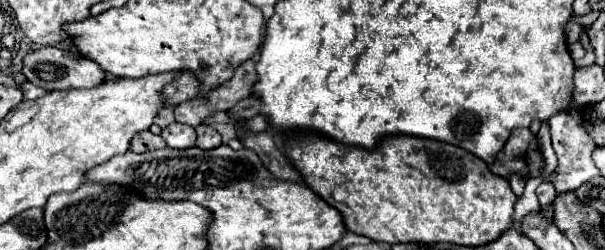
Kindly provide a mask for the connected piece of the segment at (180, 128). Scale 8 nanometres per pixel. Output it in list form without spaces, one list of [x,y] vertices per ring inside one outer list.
[[[172,123],[164,127],[162,137],[166,145],[174,149],[188,149],[188,147],[194,147],[196,143],[196,131],[190,125],[182,125],[182,123]]]

